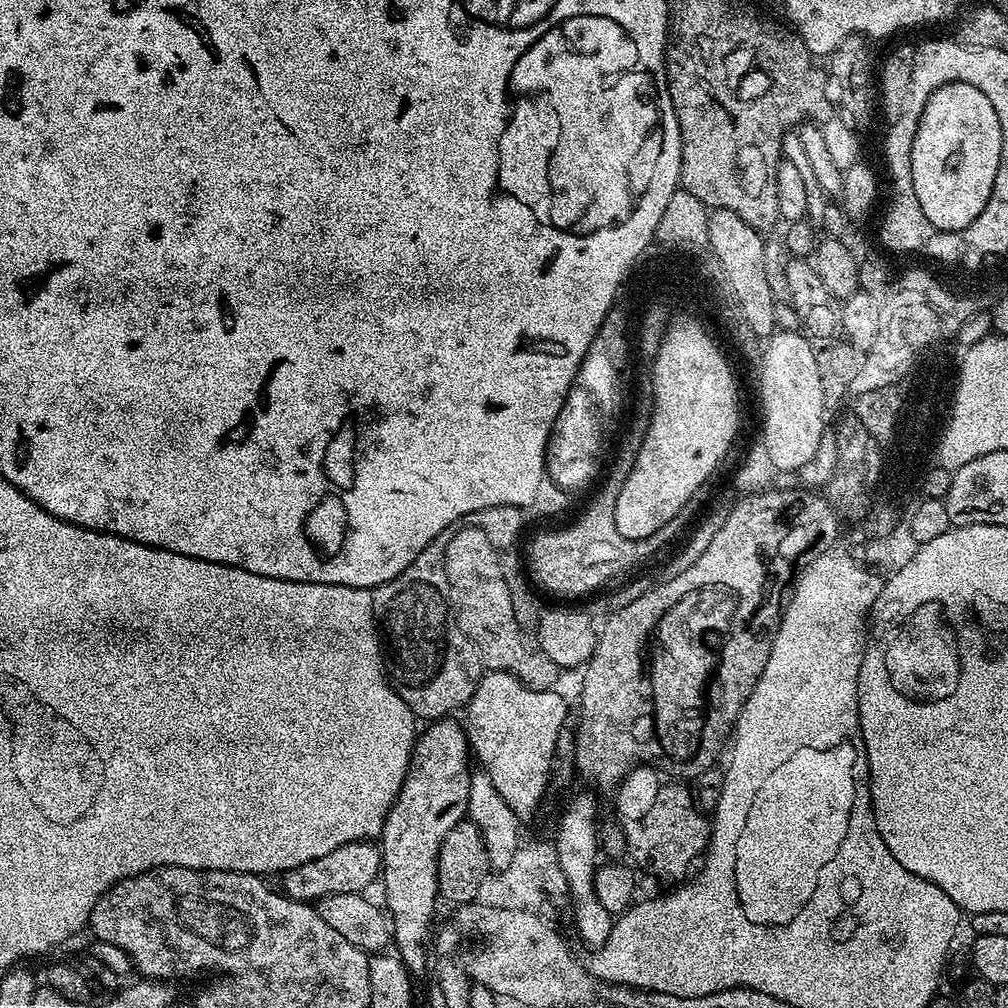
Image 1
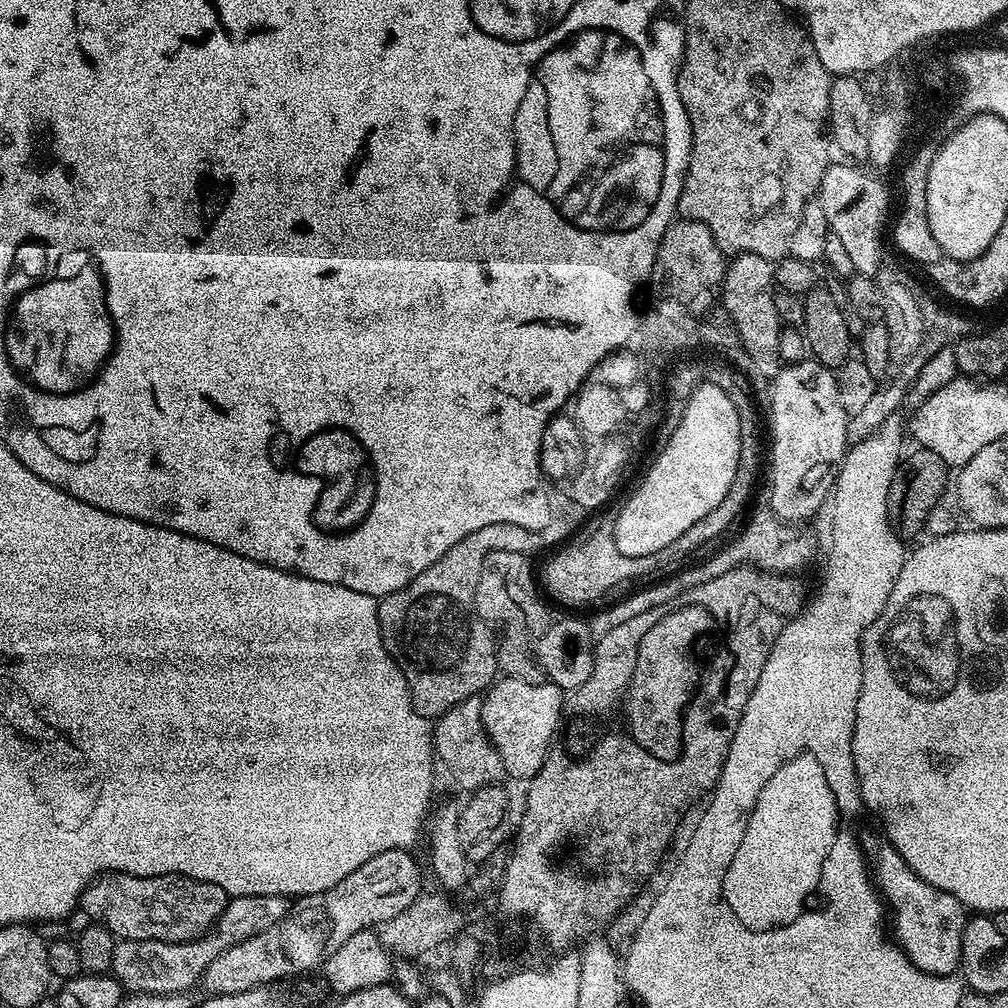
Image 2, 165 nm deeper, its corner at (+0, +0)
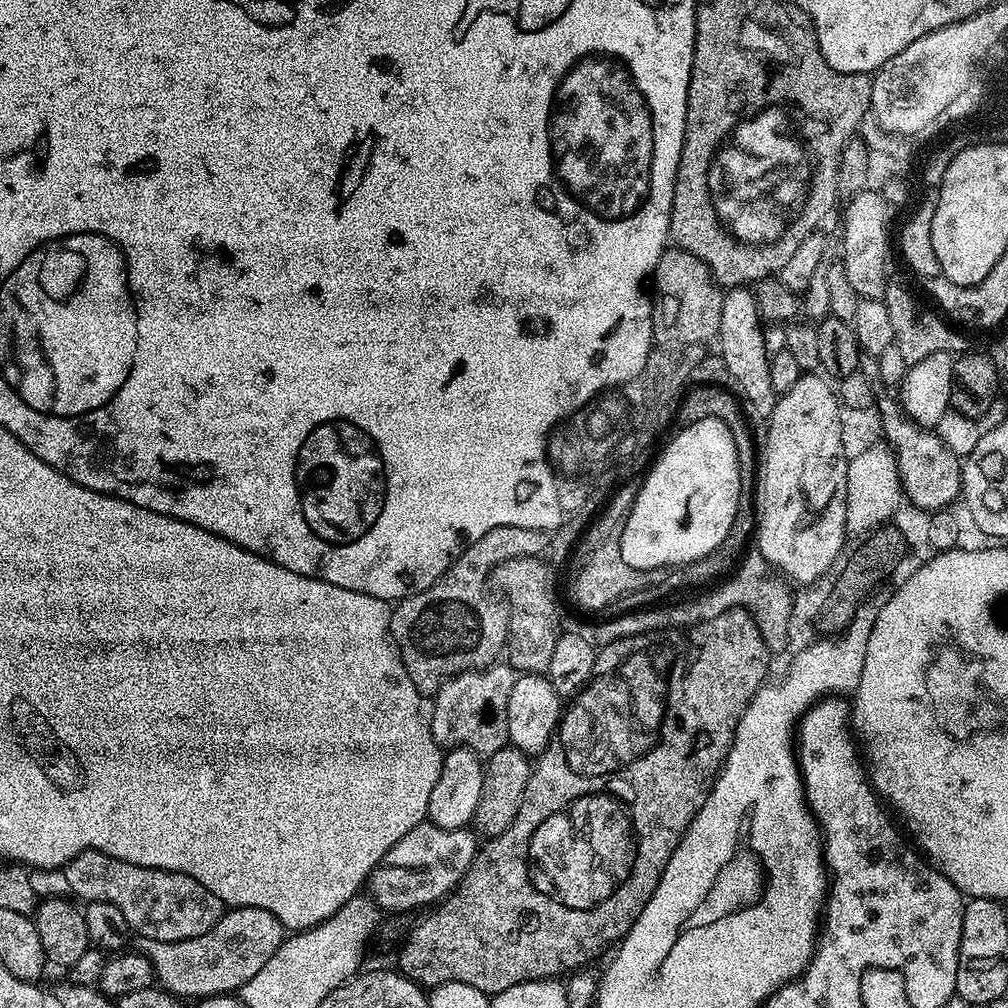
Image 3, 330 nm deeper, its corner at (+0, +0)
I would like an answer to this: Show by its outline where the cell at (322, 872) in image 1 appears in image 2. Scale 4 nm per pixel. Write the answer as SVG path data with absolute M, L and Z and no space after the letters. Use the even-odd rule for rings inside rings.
M254 894L234 896L229 899L224 913L216 920L211 932L196 940L171 944L161 940L121 940L113 946L111 975L116 977L125 993L149 992L150 994L191 993L192 987L204 979L204 972L220 954L230 946L240 944L262 930L270 930L274 922L286 918L290 907L289 897L278 894Z

